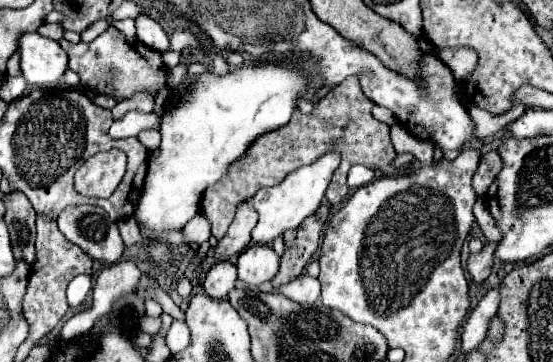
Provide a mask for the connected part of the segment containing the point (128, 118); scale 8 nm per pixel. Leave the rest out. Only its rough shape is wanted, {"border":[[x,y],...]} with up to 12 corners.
{"border":[[131,110],[111,124],[109,136],[117,140],[143,130],[159,130],[155,112]]}

